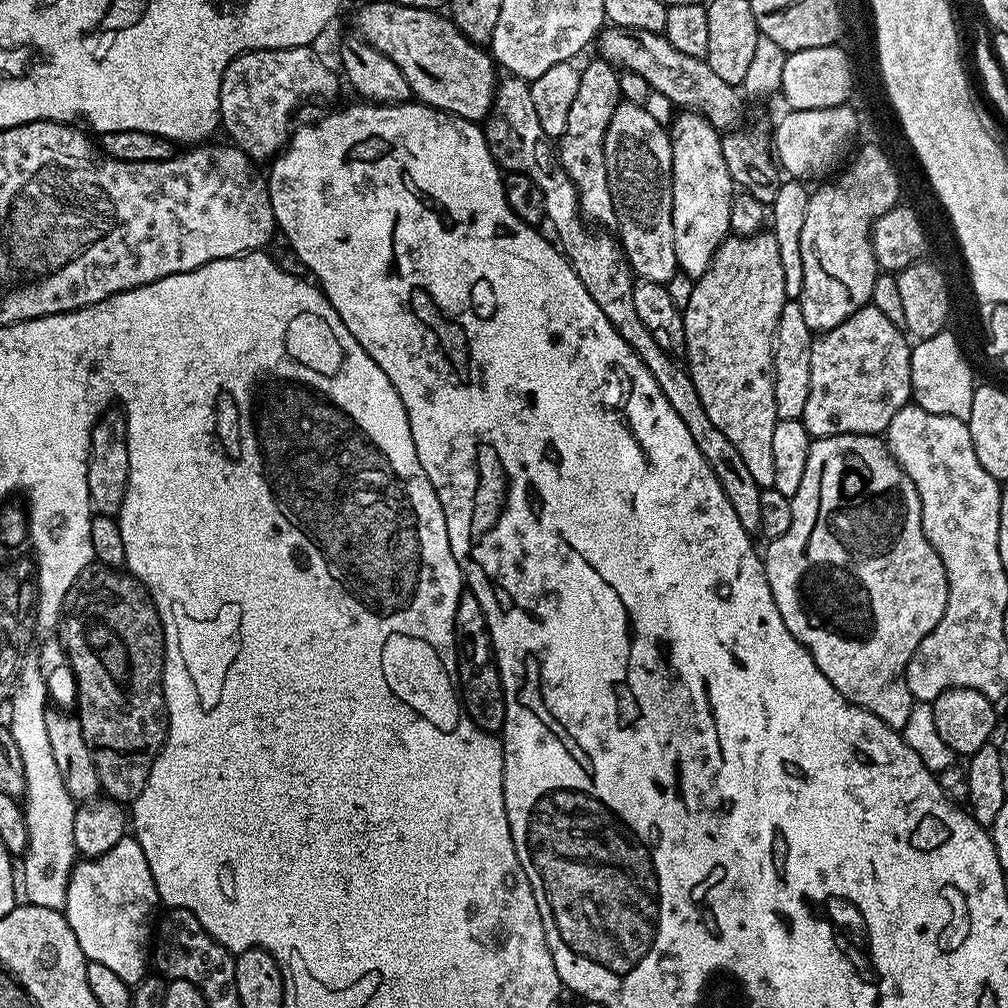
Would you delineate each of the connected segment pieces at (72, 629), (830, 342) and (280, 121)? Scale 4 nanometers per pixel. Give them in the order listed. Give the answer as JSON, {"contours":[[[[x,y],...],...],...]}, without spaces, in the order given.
{"contours":[[[[95,562],[88,565],[70,586],[64,599],[64,615],[58,636],[68,651],[76,679],[76,702],[82,734],[92,752],[100,787],[117,802],[134,802],[148,784],[152,763],[164,747],[164,627],[144,585],[124,570]]],[[[865,306],[859,308],[846,322],[834,326],[834,330],[817,335],[812,342],[810,350],[810,398],[806,398],[806,410],[803,414],[803,422],[808,431],[808,435],[813,438],[823,438],[825,436],[841,436],[842,434],[862,434],[863,436],[880,436],[887,433],[890,422],[898,410],[902,410],[912,400],[912,383],[910,382],[910,358],[912,350],[910,340],[907,335],[894,322],[886,319],[882,313],[874,307]]],[[[311,47],[283,48],[282,50],[258,50],[243,52],[226,66],[220,87],[220,123],[223,131],[228,131],[227,139],[233,145],[252,157],[253,161],[267,161],[275,157],[290,139],[288,123],[299,104],[312,100],[315,96],[332,96],[336,92],[336,76],[312,53]]]]}

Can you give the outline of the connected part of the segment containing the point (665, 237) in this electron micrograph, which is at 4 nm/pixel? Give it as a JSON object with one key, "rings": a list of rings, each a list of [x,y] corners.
{"rings":[[[622,102],[616,107],[604,143],[606,172],[616,211],[615,227],[620,228],[618,239],[624,248],[628,265],[632,267],[633,273],[639,279],[666,286],[670,278],[678,274],[674,254],[674,218],[672,217],[672,138],[669,129],[663,128],[648,111],[647,107],[627,102]]]}

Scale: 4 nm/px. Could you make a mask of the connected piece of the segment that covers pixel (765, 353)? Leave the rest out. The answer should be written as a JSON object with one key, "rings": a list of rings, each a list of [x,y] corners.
{"rings":[[[771,231],[755,236],[729,235],[720,243],[712,265],[694,283],[694,294],[683,308],[684,352],[686,367],[710,414],[710,422],[730,438],[732,445],[742,454],[754,482],[760,489],[774,488],[774,426],[778,419],[774,402],[774,369],[772,354],[776,347],[776,327],[786,301],[786,282],[782,278],[782,257],[778,254],[778,242]]]}

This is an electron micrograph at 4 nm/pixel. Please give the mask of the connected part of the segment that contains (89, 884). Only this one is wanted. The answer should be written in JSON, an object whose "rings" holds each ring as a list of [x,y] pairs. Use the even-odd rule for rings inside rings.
{"rings":[[[125,838],[106,850],[106,854],[81,859],[73,867],[62,911],[78,938],[78,946],[84,951],[85,960],[106,966],[106,970],[114,970],[114,974],[118,974],[124,984],[135,986],[145,979],[149,971],[147,968],[150,968],[150,937],[154,932],[156,908],[156,883],[146,862],[146,854],[135,838]]]}

